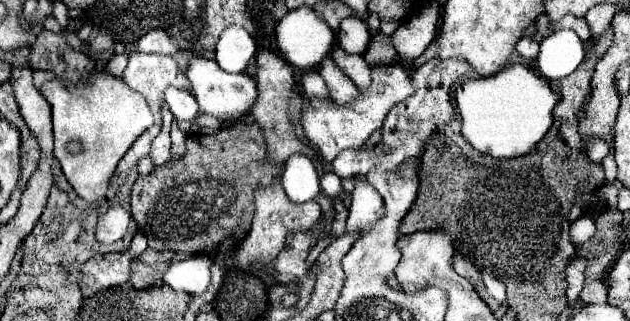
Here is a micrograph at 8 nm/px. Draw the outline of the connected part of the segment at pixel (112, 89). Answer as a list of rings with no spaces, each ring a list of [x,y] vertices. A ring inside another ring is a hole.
[[[103,70],[93,76],[93,84],[81,84],[81,88],[73,88],[73,84],[45,82],[41,94],[53,110],[53,154],[59,160],[65,178],[79,198],[87,202],[101,200],[123,154],[149,126],[153,126],[153,114],[145,98],[127,88],[121,78],[113,78]],[[69,140],[79,140],[83,144],[83,152],[69,154],[65,148]]]

